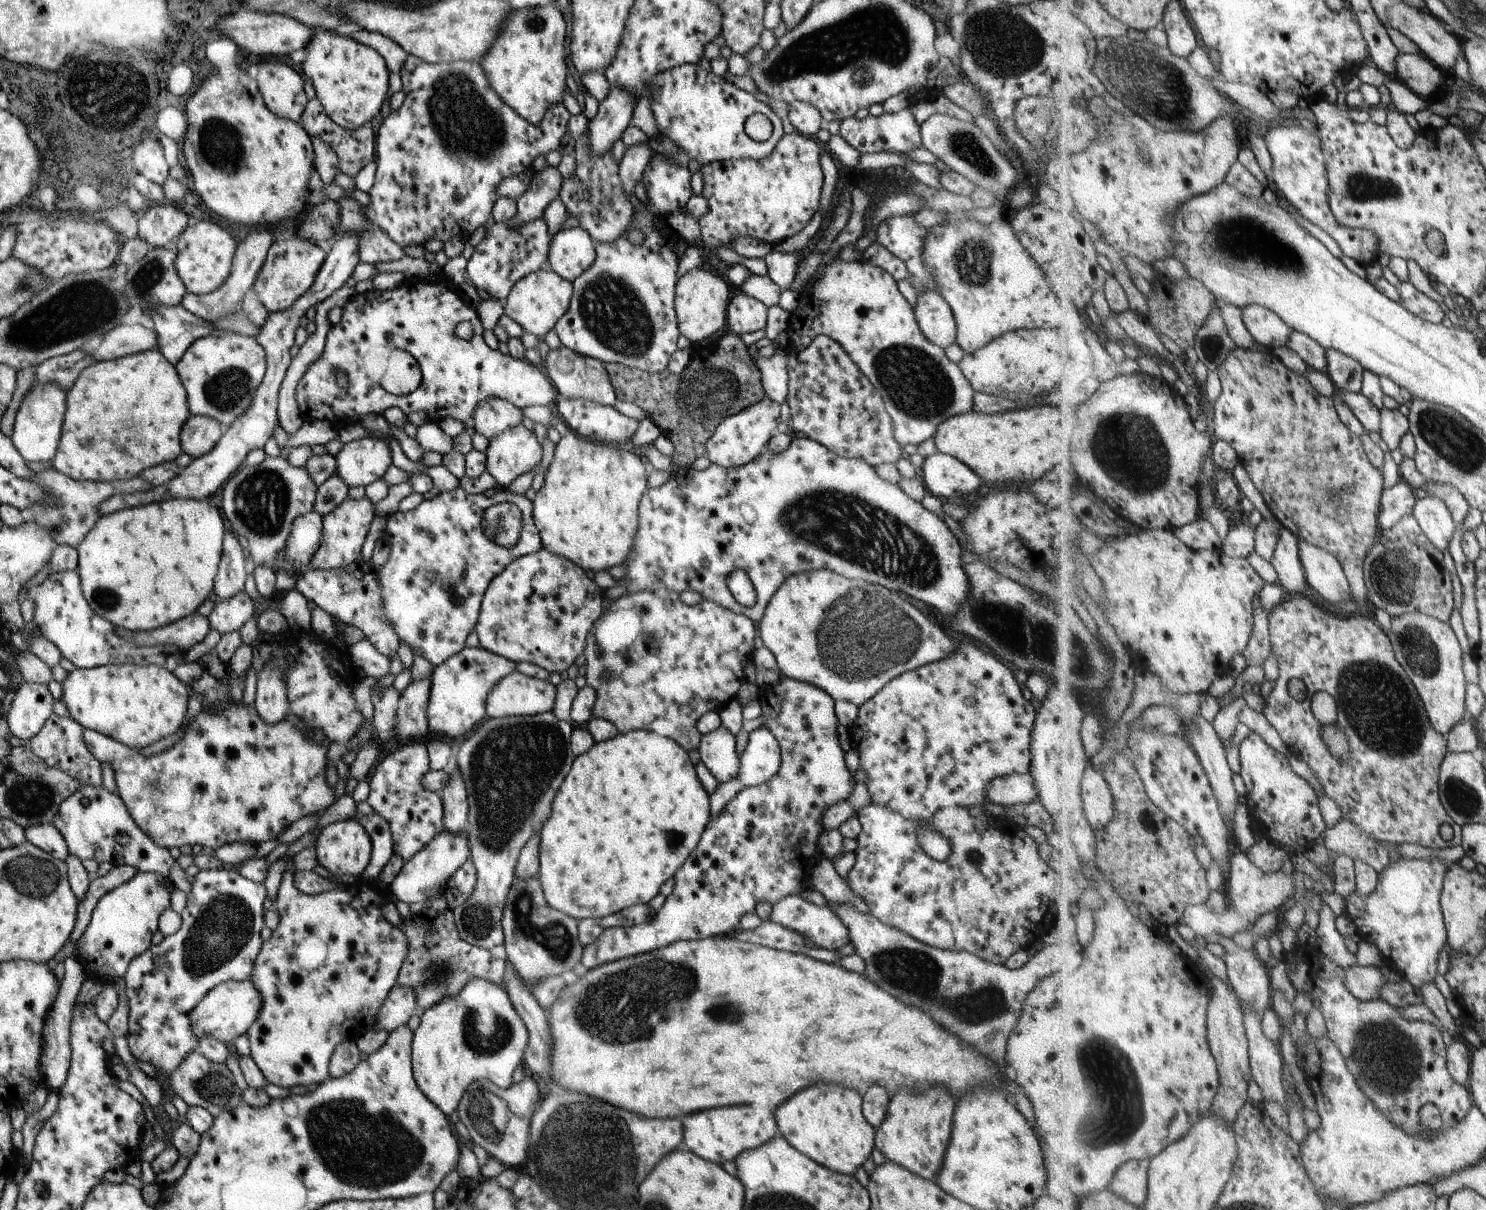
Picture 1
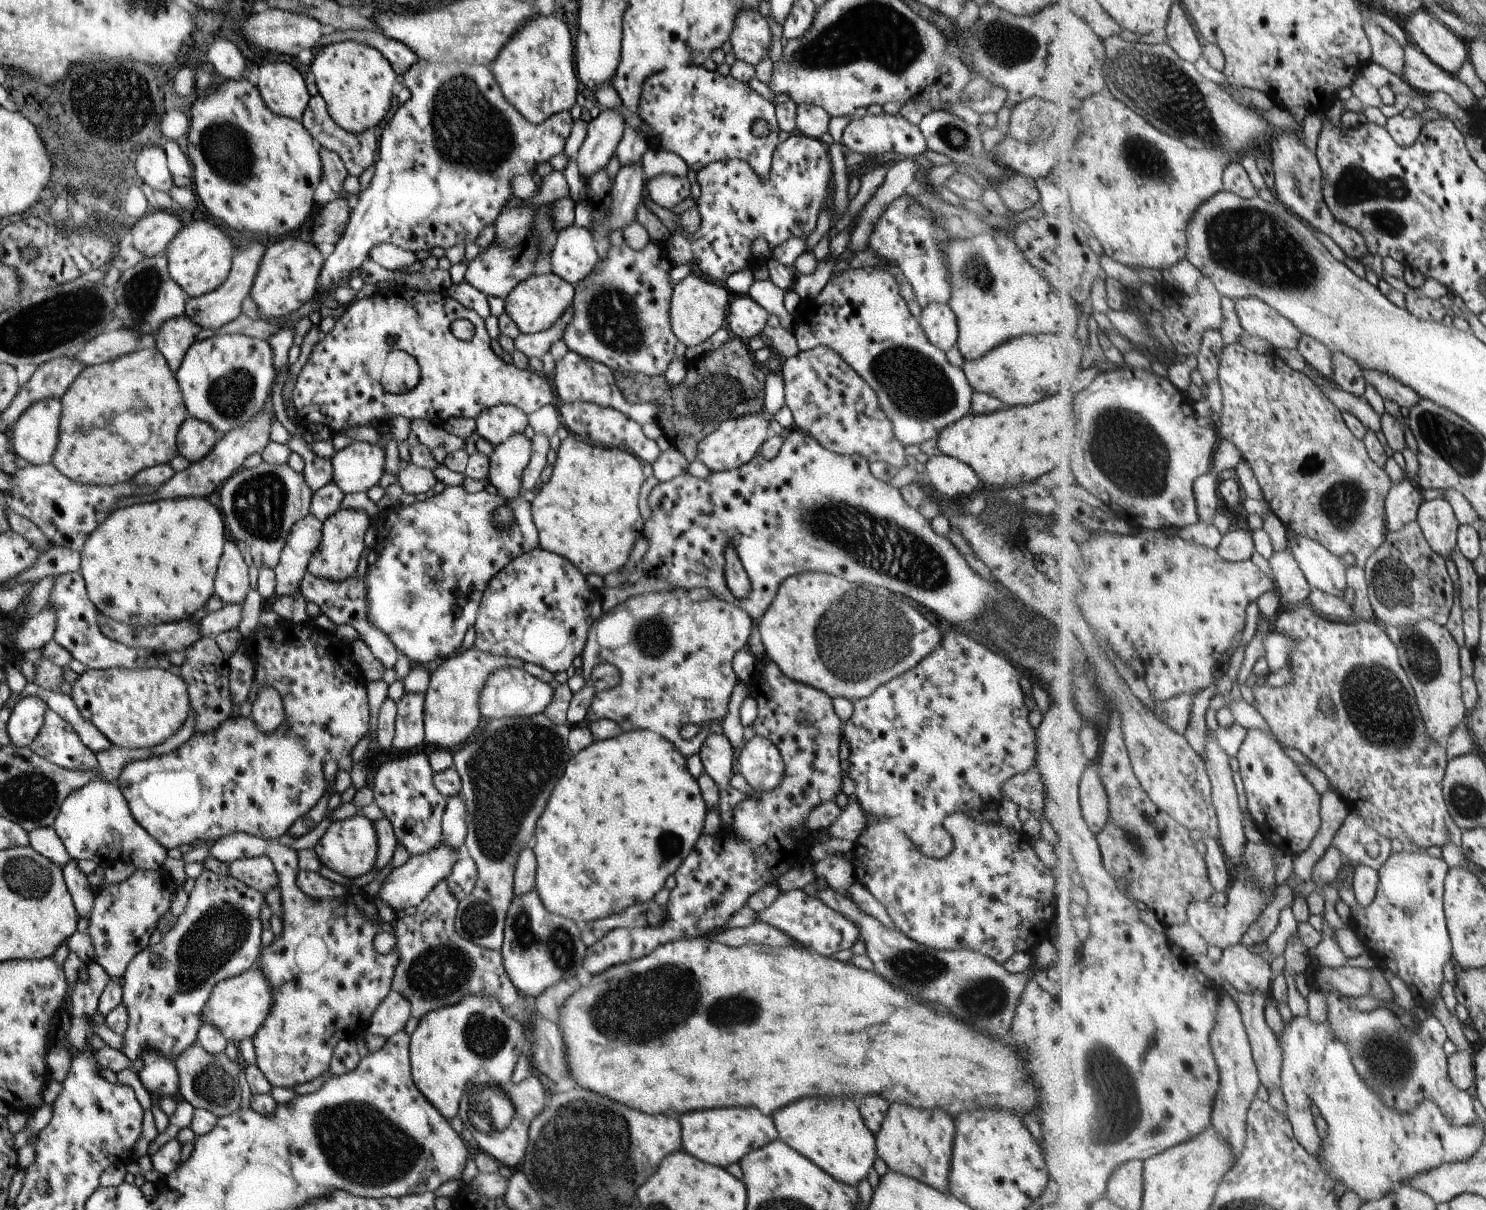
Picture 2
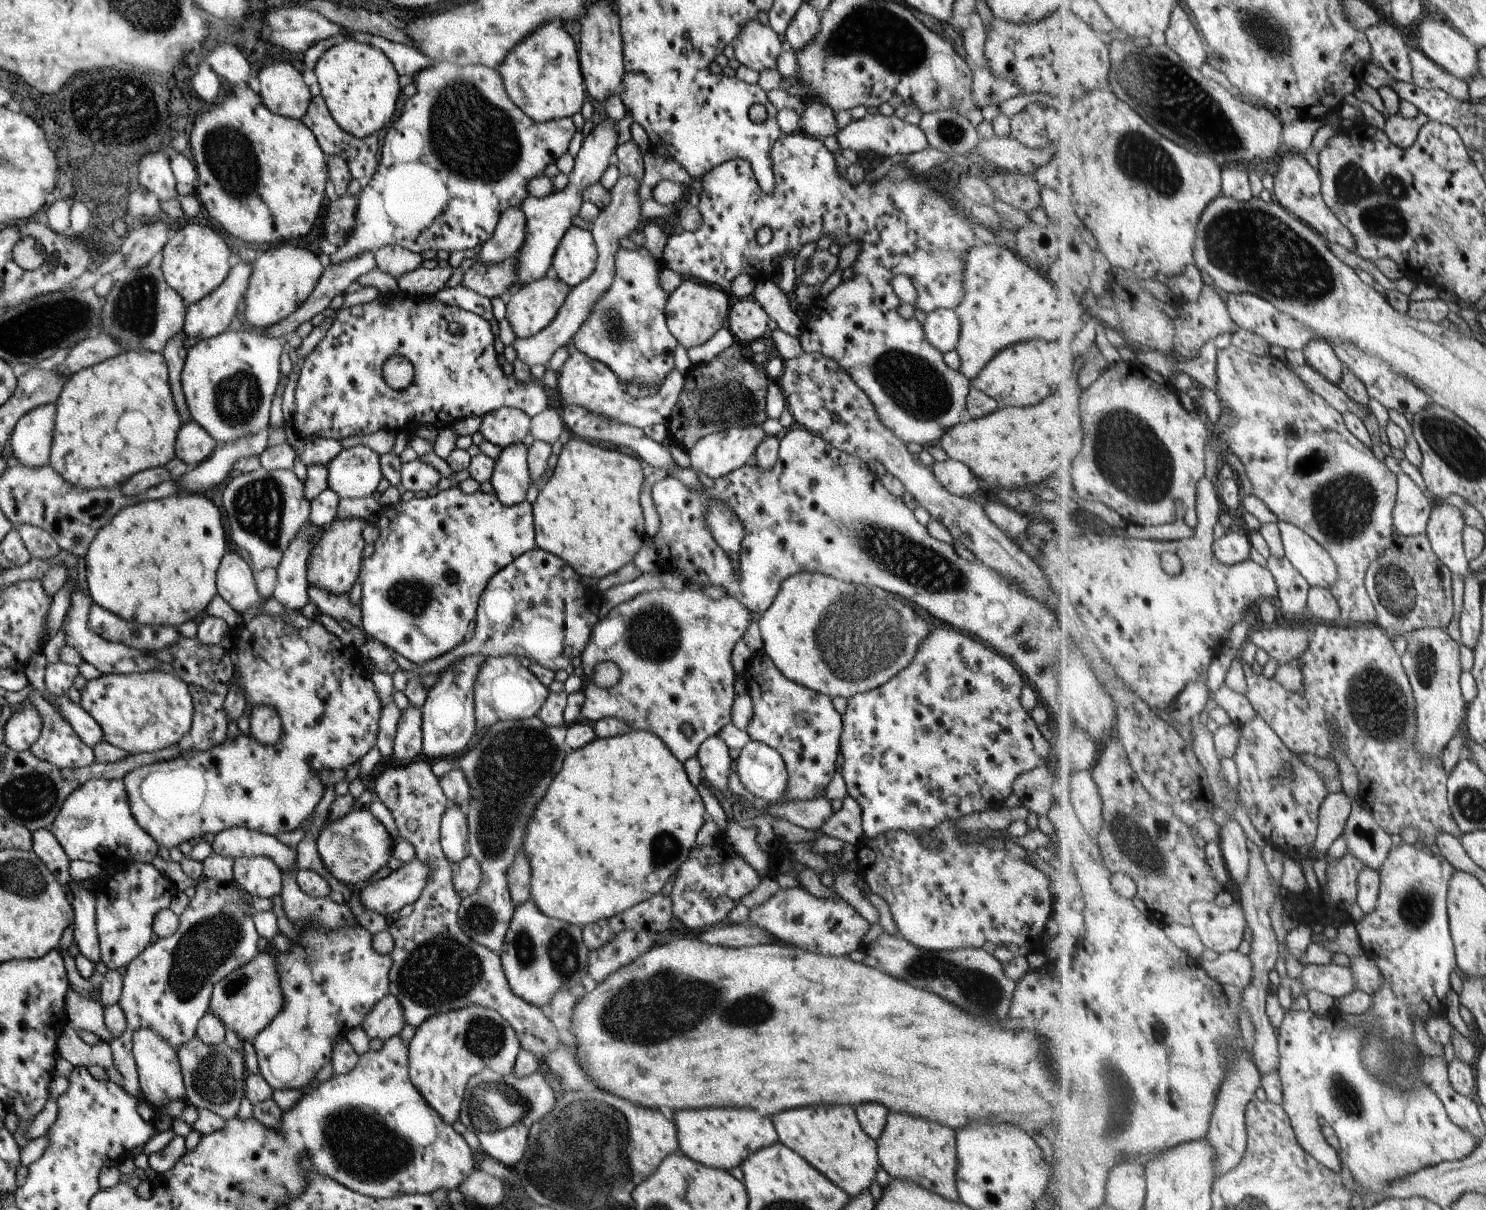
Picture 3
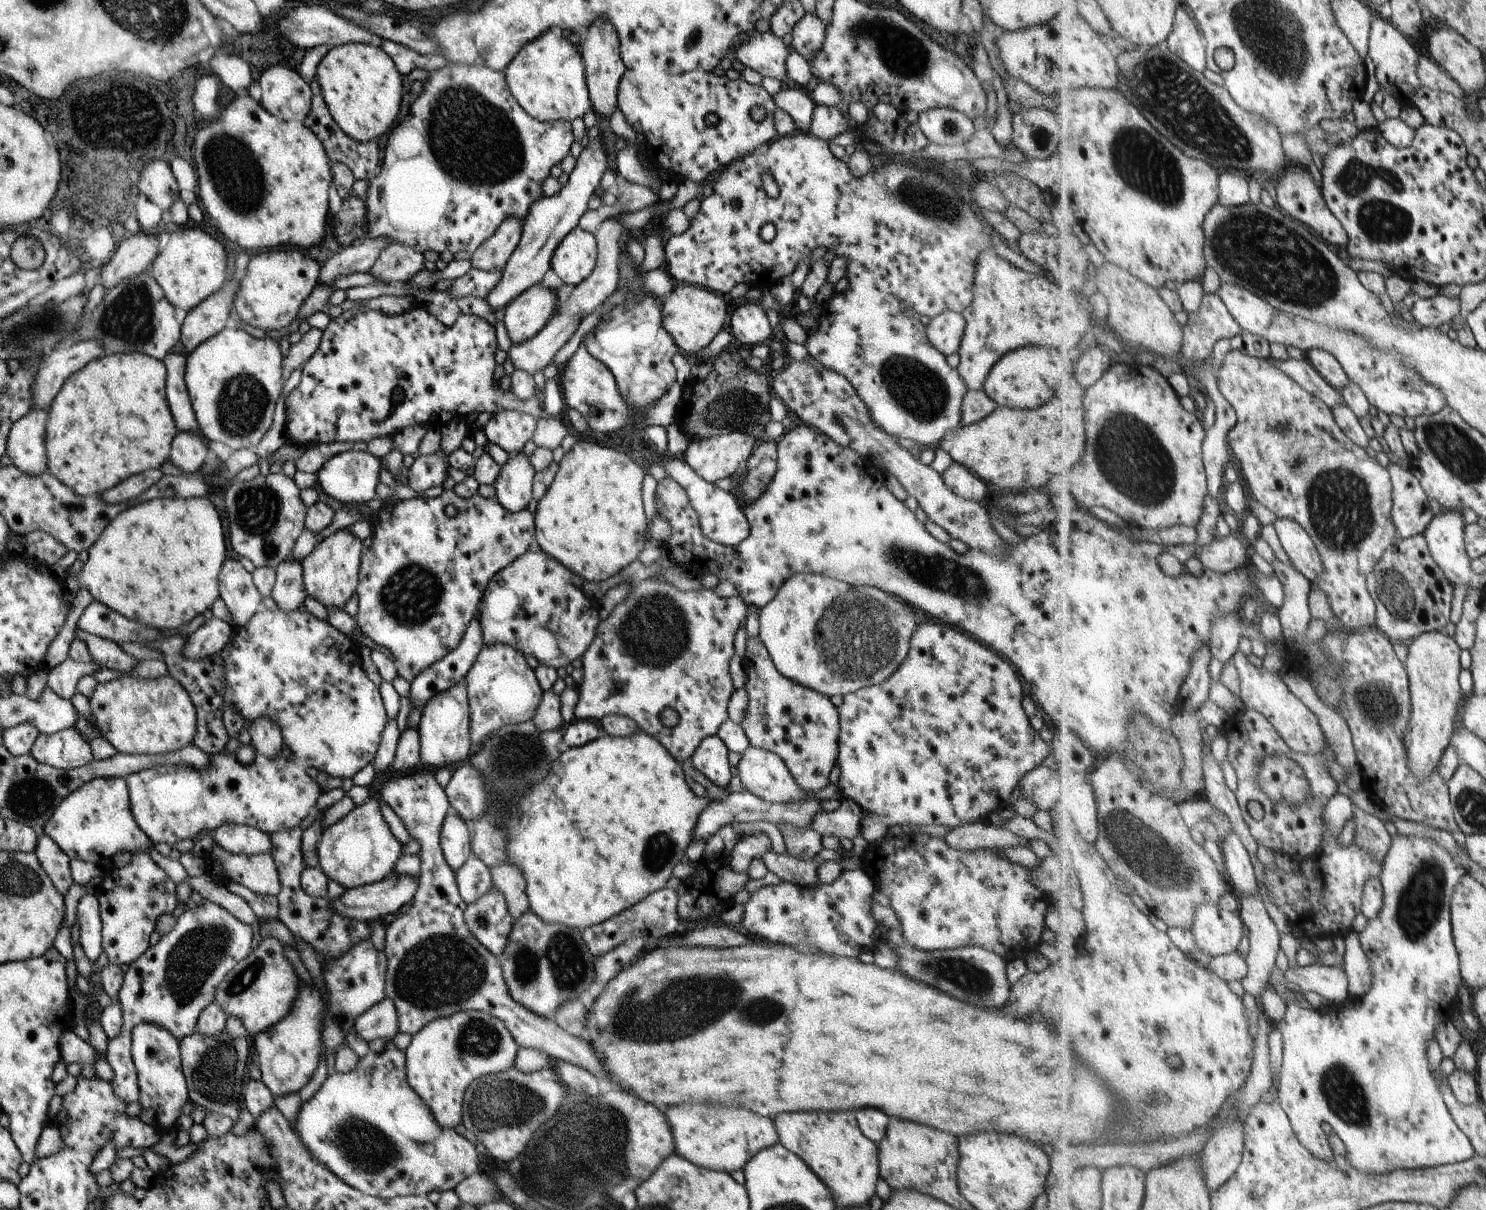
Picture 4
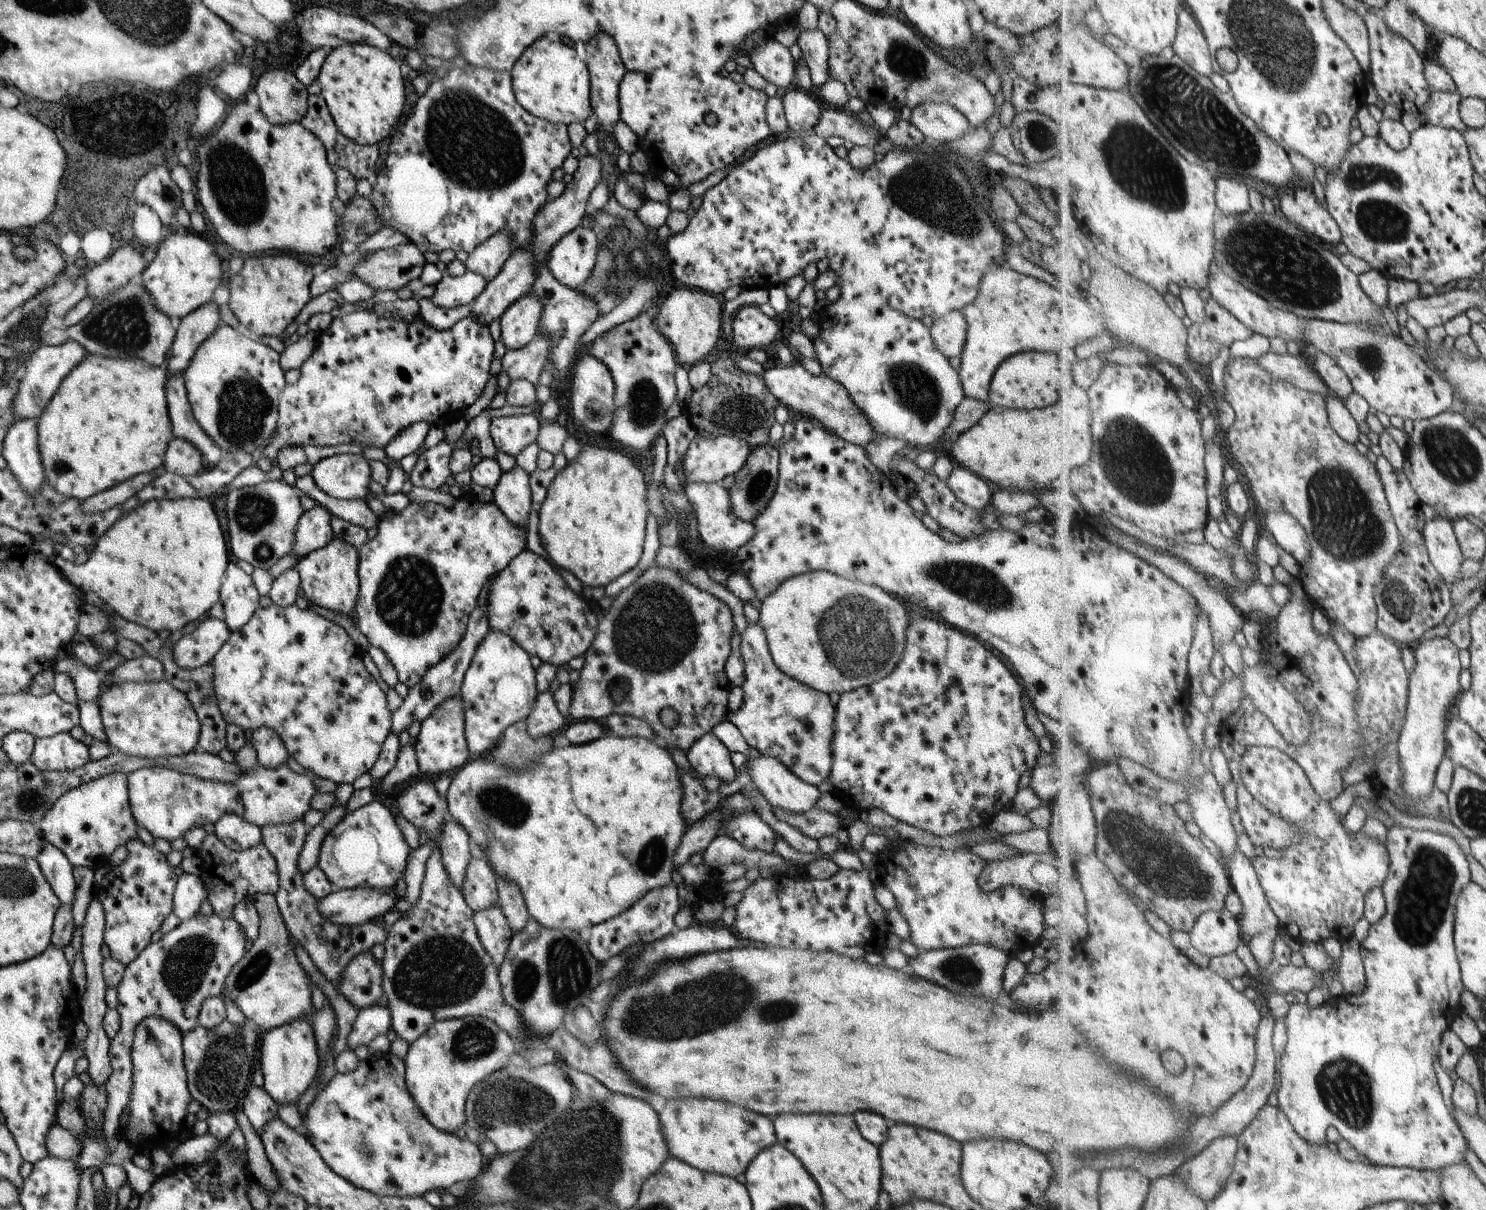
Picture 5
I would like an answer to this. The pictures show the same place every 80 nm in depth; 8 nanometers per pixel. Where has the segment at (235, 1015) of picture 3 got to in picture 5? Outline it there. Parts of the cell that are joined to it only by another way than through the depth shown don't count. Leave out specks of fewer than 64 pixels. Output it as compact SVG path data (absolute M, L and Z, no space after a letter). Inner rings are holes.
M271 893L251 895L249 903L253 904L257 912L258 935L225 977L222 994L239 1009L239 1012L242 1012L249 1023L256 1026L256 1031L262 1033L301 1017L310 1018L314 1010L311 1005L309 984L307 984L309 978L297 964L291 945L287 942L289 934L284 927L274 895Z

